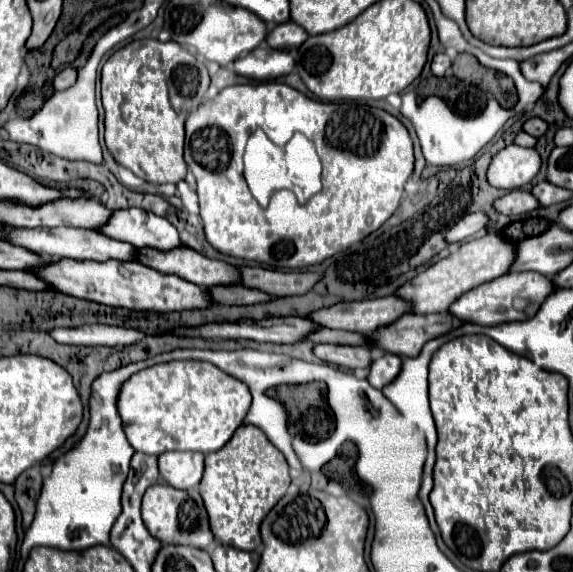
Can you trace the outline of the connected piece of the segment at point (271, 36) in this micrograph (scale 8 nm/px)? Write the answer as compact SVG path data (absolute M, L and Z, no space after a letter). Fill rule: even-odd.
M283 22L267 32L265 44L275 50L293 50L299 44L303 44L305 38L307 38L307 34L295 22Z

